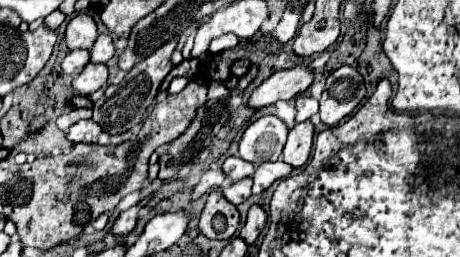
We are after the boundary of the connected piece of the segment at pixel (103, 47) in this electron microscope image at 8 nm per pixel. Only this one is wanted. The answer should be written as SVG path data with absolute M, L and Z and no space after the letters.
M100 34L96 44L90 50L90 60L92 62L108 62L114 56L114 42L108 34Z

